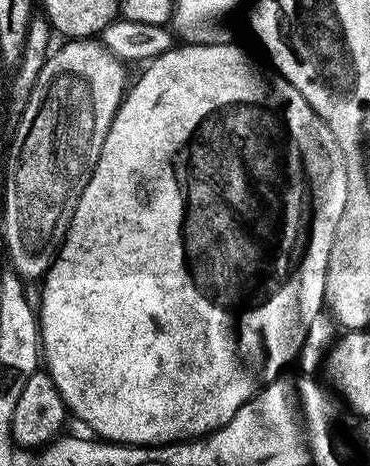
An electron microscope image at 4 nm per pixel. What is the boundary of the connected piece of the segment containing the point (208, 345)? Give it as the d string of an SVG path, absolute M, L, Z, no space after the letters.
M182 43L173 47L159 57L151 60L145 66L146 69L138 77L138 82L127 88L126 95L122 99L122 106L116 111L112 119L112 127L104 139L104 147L100 151L100 159L88 179L88 187L80 195L80 199L74 208L74 214L70 217L70 224L66 227L66 234L60 242L60 248L56 256L51 260L49 268L41 278L42 302L37 302L36 318L38 332L40 334L40 357L44 362L45 372L50 374L52 383L56 385L56 391L64 399L67 410L74 413L91 429L89 432L95 438L103 441L112 441L124 445L172 445L175 441L188 441L196 437L204 437L208 433L215 433L244 403L248 403L266 385L271 385L279 377L287 372L289 365L293 366L298 359L300 347L304 347L304 335L308 335L308 326L316 315L324 312L326 305L326 272L328 271L328 259L332 255L332 243L336 239L336 227L340 227L340 219L344 215L344 207L348 203L348 175L344 167L344 155L324 119L308 107L304 95L296 91L287 81L274 79L274 82L266 81L262 73L252 62L246 58L242 49L234 45L222 45L223 43Z

